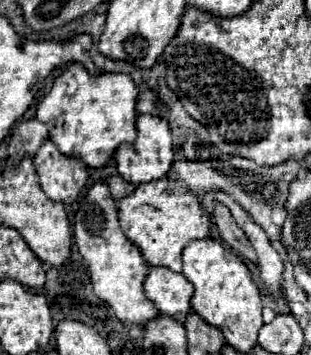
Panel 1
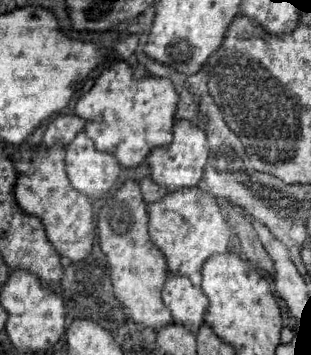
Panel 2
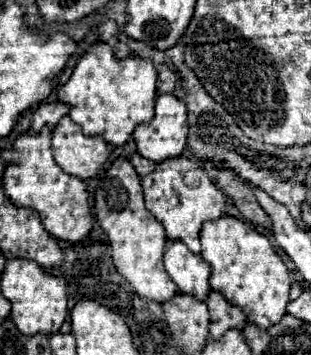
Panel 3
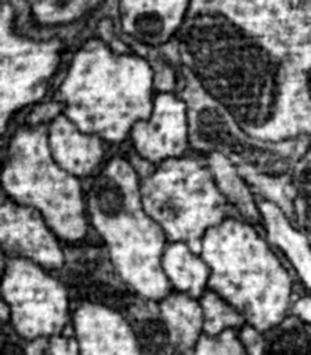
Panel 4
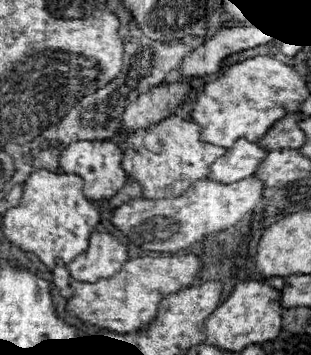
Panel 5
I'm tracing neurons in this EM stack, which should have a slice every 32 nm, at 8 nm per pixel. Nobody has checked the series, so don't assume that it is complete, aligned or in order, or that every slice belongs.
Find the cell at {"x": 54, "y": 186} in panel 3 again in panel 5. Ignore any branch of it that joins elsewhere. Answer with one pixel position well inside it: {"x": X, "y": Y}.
{"x": 121, "y": 303}

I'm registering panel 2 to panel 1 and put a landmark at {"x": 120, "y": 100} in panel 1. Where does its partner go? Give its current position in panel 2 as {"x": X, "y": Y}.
{"x": 160, "y": 106}

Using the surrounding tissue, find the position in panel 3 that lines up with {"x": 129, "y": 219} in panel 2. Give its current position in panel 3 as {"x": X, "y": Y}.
{"x": 127, "y": 196}

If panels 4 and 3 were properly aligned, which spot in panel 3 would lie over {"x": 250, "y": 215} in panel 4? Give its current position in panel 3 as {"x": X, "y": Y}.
{"x": 252, "y": 213}

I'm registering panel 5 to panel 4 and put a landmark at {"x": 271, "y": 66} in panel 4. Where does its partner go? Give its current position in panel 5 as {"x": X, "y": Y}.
{"x": 40, "y": 51}

